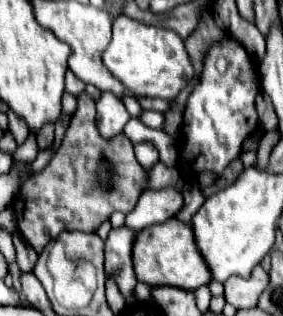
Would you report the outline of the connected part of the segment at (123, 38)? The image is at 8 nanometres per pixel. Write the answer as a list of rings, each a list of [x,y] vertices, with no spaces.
[[[117,16],[113,20],[113,40],[103,52],[103,64],[135,96],[153,96],[163,100],[175,100],[195,76],[193,60],[177,32],[169,32],[169,28],[153,28],[127,16]]]

